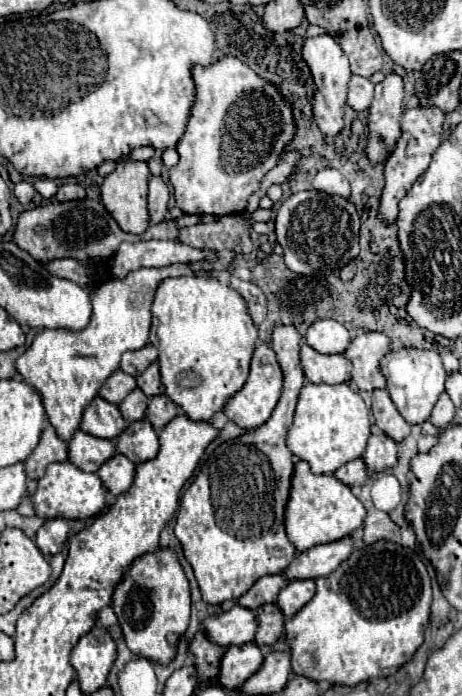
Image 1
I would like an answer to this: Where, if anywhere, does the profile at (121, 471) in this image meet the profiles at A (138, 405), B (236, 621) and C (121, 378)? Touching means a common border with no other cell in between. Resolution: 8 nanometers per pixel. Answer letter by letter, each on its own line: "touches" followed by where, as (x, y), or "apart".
A: apart
B: apart
C: apart

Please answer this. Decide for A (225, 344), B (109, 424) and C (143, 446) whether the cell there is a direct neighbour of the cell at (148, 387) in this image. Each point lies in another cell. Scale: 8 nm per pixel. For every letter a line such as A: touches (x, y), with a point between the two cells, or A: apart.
A: touches (160, 377)
B: apart
C: apart

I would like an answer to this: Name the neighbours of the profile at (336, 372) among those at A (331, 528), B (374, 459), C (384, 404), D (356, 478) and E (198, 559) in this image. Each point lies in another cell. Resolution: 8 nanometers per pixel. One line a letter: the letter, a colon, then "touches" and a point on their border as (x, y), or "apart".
A: apart
B: apart
C: apart
D: apart
E: touches (299, 361)

